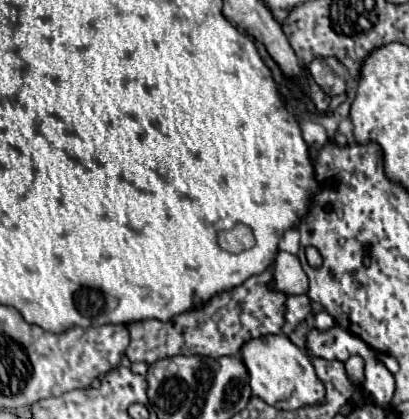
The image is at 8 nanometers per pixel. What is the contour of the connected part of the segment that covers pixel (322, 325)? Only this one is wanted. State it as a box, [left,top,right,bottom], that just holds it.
[314,311,335,331]

